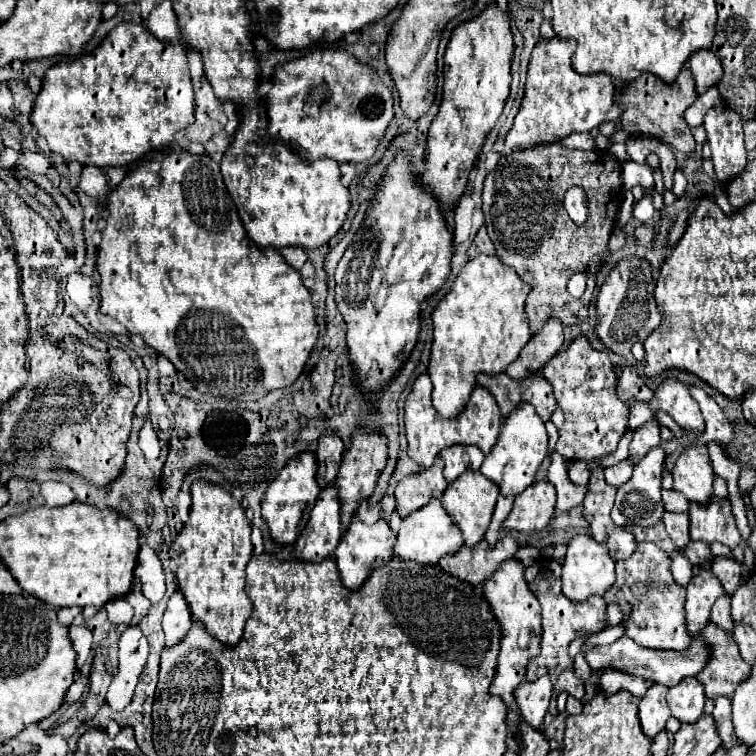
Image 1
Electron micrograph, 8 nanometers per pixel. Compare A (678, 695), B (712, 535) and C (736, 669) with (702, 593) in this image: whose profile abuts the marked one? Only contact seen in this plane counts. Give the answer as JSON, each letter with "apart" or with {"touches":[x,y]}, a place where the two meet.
{"A":"apart","B":"apart","C":{"touches":[703,629]}}

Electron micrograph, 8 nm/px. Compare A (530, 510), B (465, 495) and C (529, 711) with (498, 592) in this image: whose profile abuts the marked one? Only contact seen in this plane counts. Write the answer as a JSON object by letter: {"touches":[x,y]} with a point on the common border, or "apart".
{"A":"apart","B":"apart","C":{"touches":[515,702]}}

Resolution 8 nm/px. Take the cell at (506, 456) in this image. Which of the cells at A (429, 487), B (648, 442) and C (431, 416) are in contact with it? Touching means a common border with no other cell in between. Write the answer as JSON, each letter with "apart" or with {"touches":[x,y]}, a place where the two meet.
{"A":"apart","B":"apart","C":{"touches":[498,439]}}

